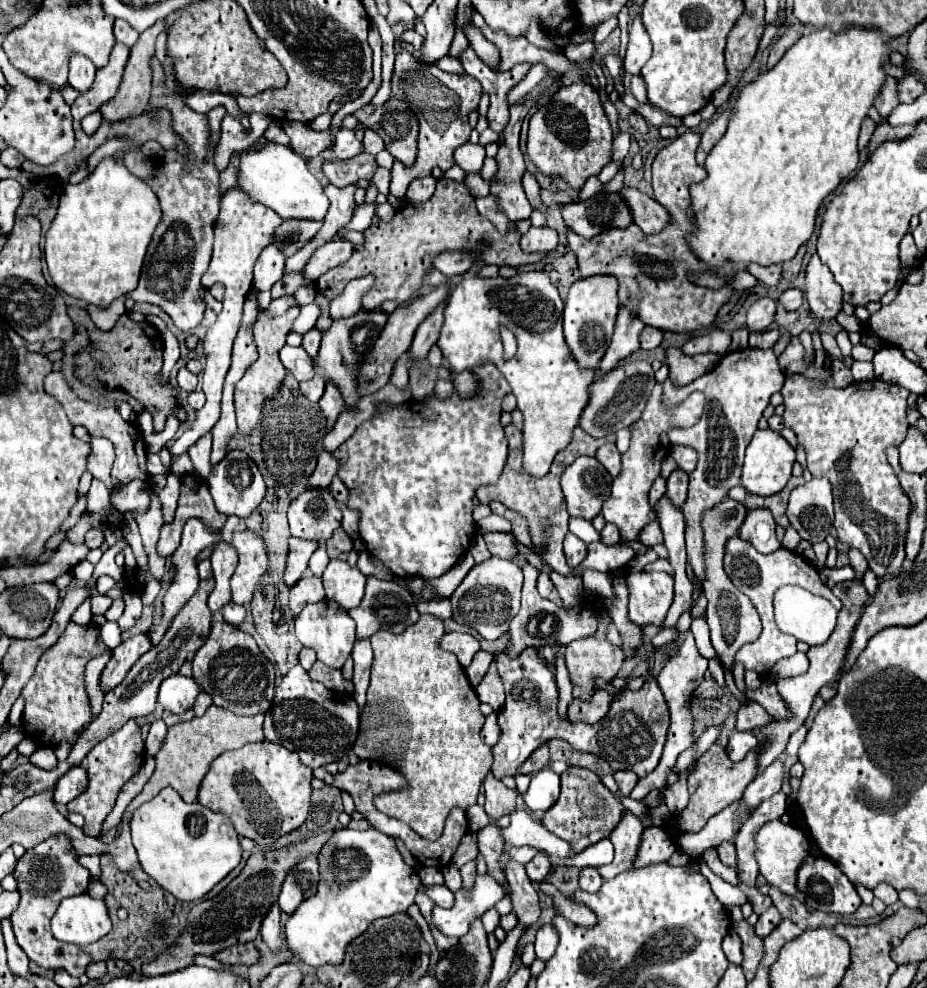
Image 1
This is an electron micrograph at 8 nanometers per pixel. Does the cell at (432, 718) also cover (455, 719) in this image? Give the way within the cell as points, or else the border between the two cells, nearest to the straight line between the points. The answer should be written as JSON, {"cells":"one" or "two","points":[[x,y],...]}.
{"cells":"one","points":[[444,716]]}

